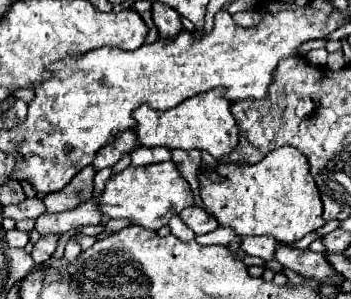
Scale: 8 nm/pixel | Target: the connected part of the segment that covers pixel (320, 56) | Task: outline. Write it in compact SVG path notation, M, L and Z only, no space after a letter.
M325 48L311 50L305 56L306 60L314 66L325 65L327 57L328 52Z

